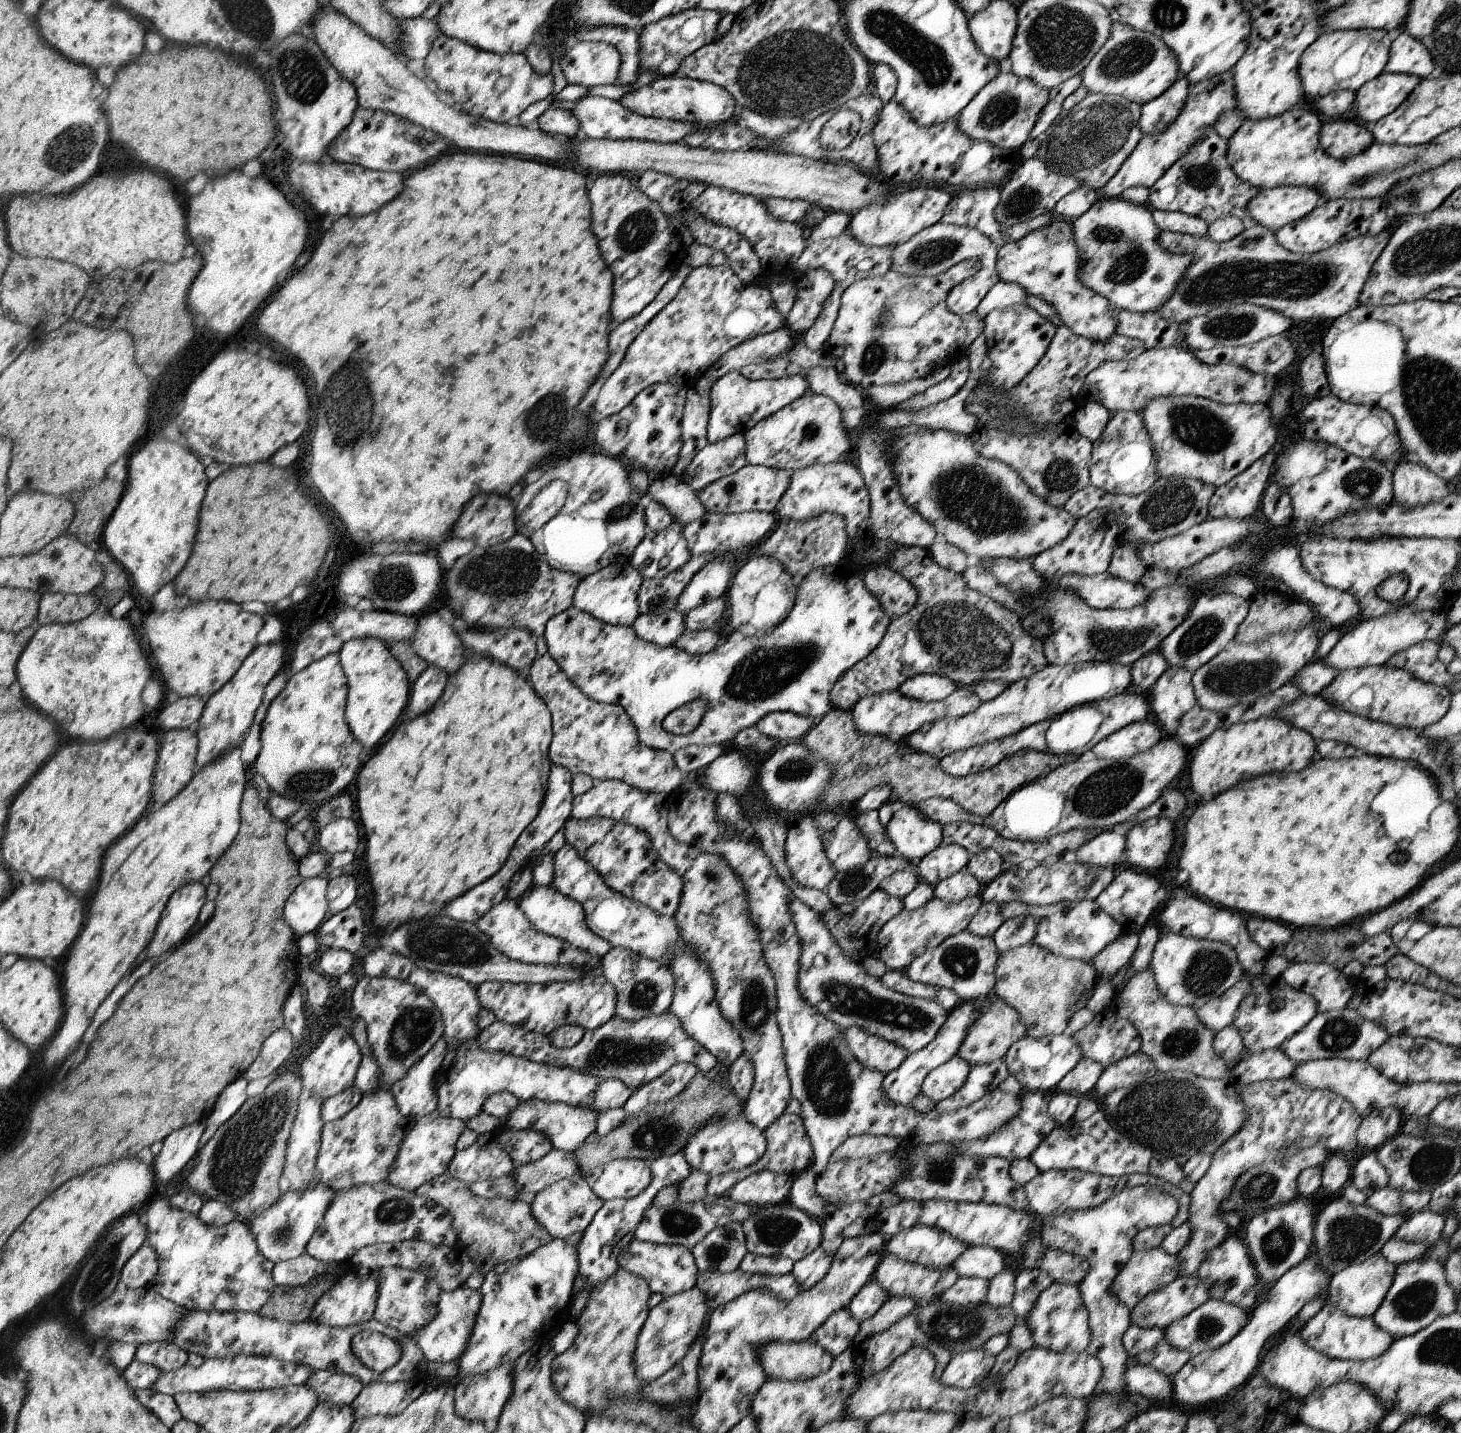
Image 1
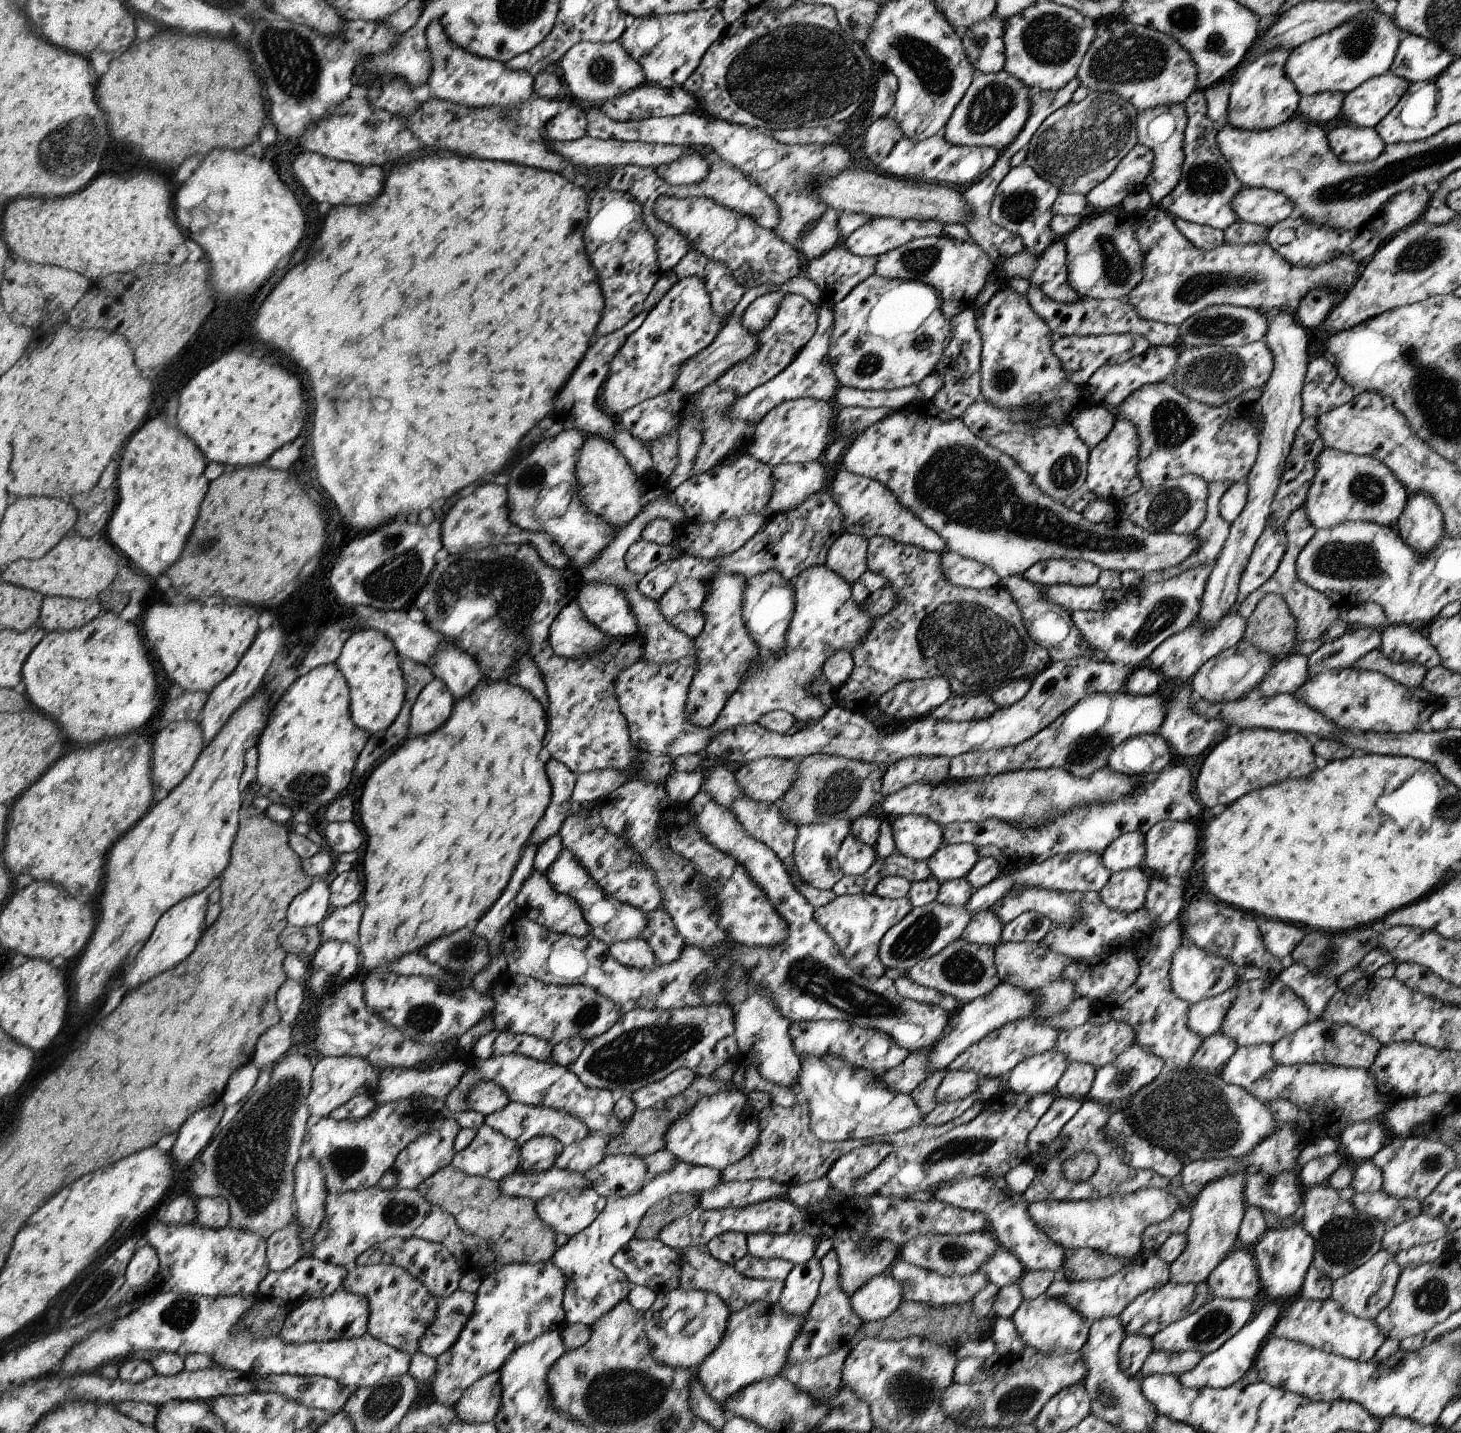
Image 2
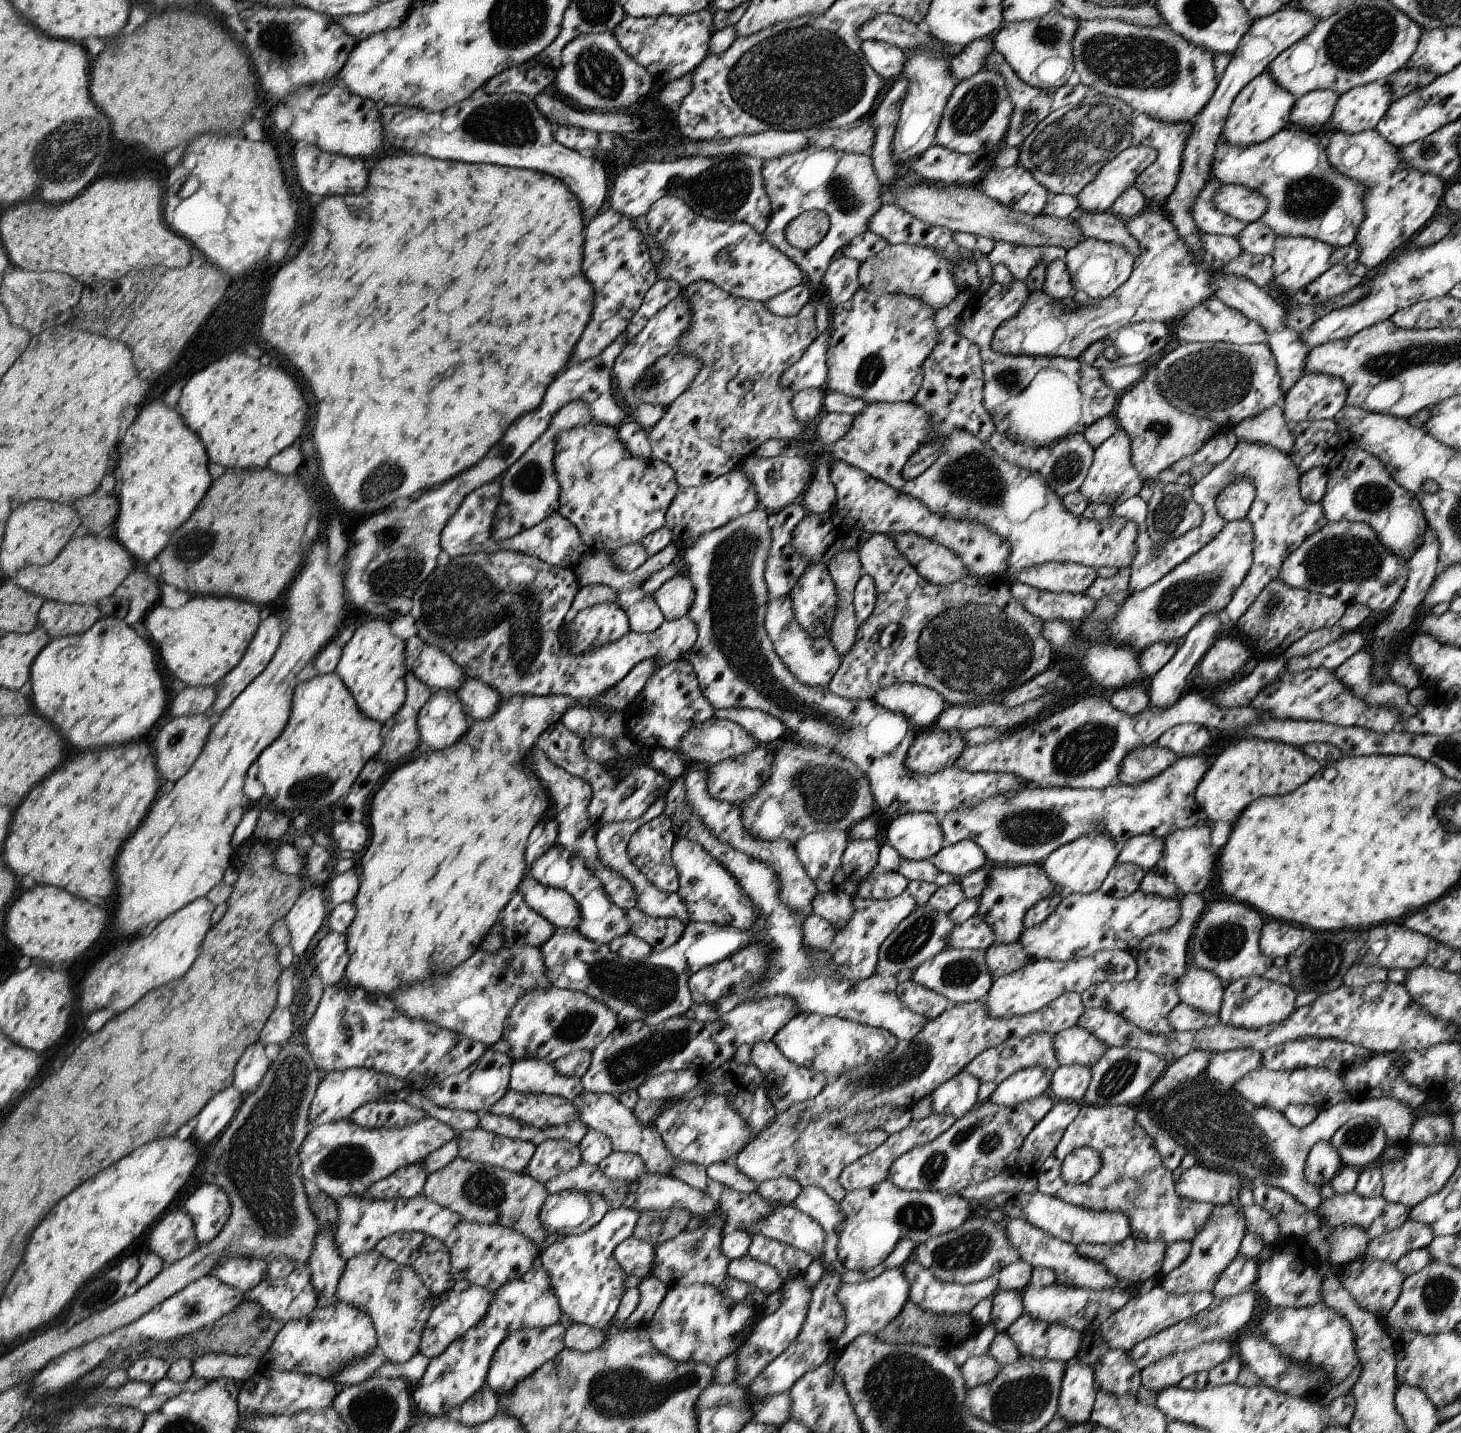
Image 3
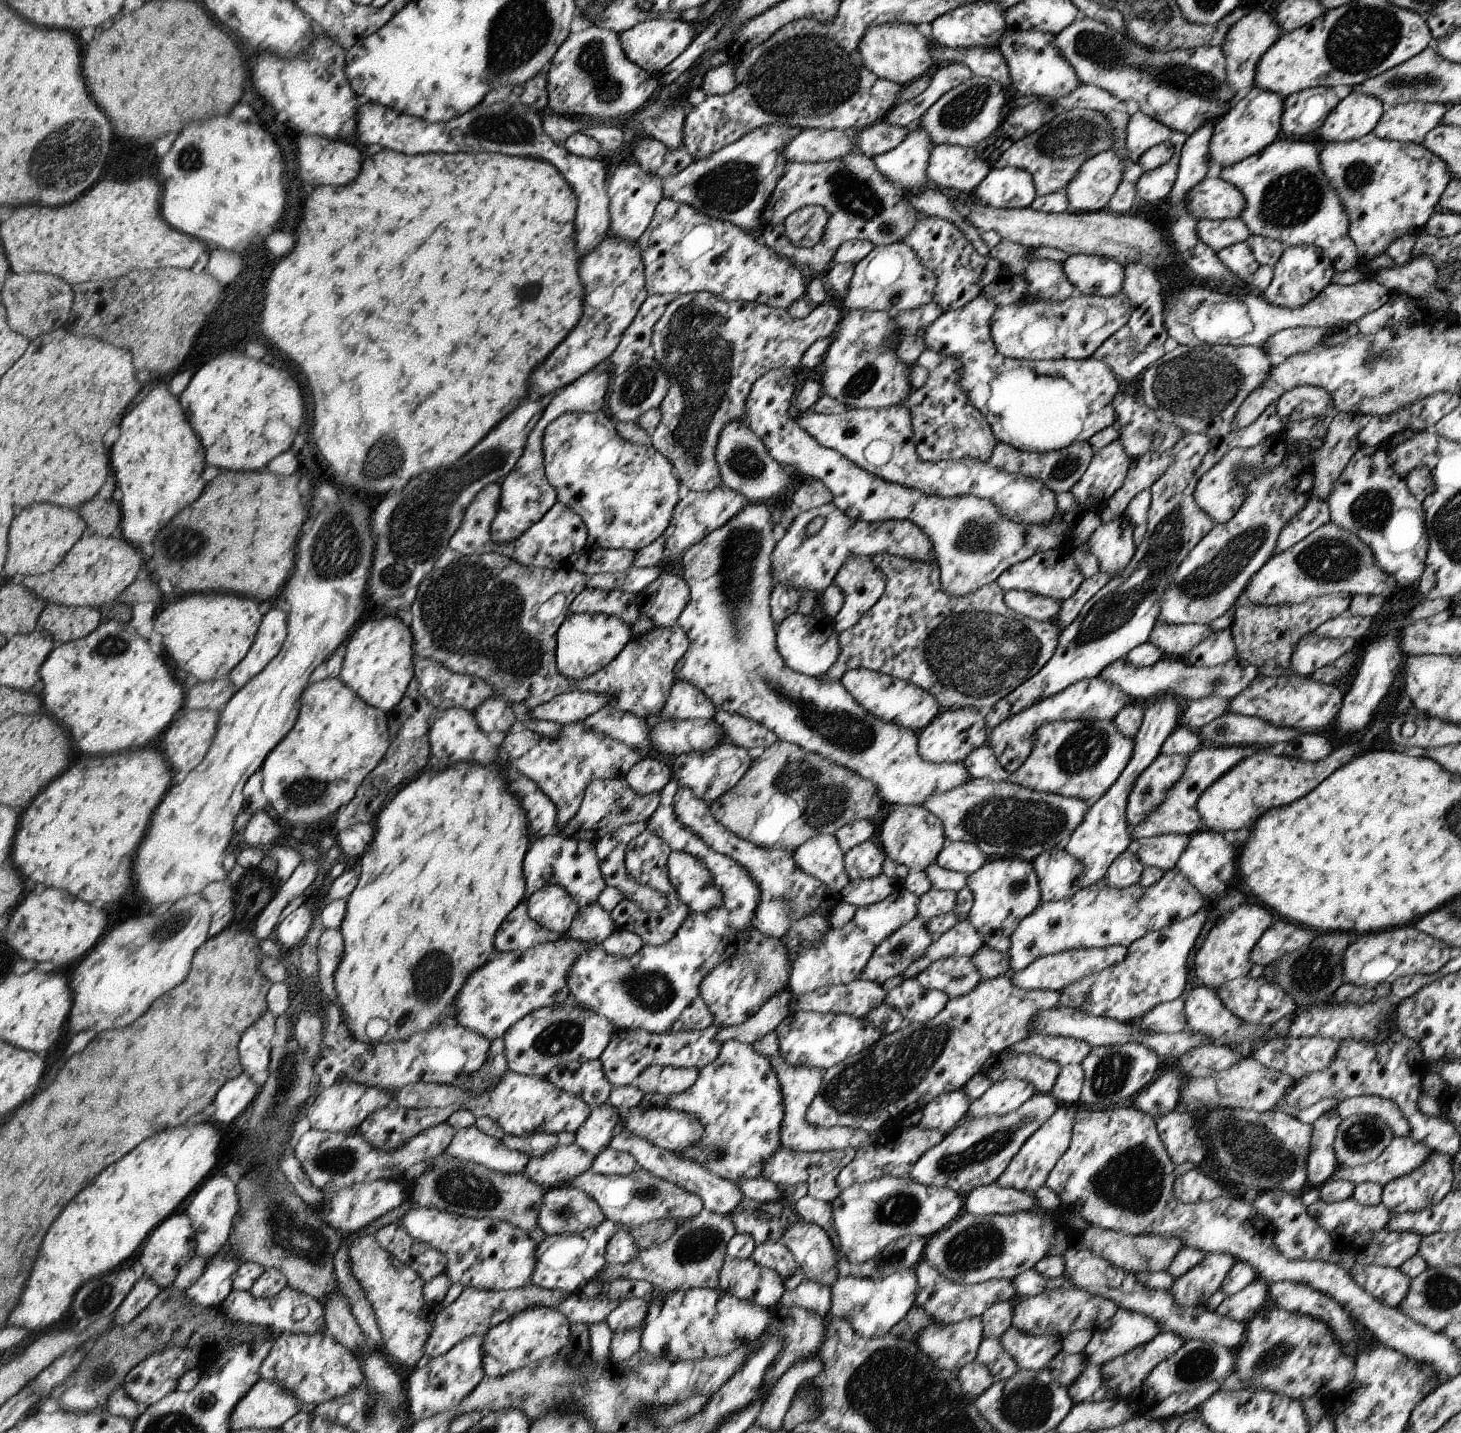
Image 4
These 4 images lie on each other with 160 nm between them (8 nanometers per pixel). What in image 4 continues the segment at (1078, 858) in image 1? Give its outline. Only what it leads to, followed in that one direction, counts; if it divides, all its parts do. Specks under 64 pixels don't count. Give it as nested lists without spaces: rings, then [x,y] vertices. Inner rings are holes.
[[[1176,833],[1144,837],[1134,839],[1127,850],[1135,854],[1145,867],[1158,867],[1167,871],[1176,868],[1190,839],[1187,834]]]

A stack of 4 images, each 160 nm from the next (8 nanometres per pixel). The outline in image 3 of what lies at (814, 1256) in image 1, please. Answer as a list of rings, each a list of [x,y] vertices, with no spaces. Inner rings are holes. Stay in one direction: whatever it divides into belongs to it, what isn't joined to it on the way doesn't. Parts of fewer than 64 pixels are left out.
[[[803,1276],[784,1281],[783,1299],[780,1308],[771,1315],[762,1317],[753,1328],[751,1335],[738,1348],[738,1372],[740,1377],[734,1382],[738,1386],[748,1387],[776,1357],[780,1357],[794,1341],[804,1328],[805,1318],[808,1314],[812,1300],[812,1289],[805,1283]]]

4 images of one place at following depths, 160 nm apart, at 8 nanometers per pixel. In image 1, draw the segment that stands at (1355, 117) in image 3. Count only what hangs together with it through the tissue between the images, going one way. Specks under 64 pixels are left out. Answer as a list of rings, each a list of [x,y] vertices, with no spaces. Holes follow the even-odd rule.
[[[1385,70],[1374,80],[1366,82],[1355,92],[1354,103],[1360,120],[1371,125],[1377,123],[1396,110],[1421,80],[1419,76]]]

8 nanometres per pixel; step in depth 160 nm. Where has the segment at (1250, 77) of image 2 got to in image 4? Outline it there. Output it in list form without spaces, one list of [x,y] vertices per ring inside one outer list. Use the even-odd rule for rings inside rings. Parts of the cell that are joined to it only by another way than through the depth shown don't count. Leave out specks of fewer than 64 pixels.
[[[1254,86],[1250,93],[1232,107],[1214,127],[1208,145],[1209,173],[1216,175],[1222,169],[1242,162],[1264,150],[1280,138],[1280,121],[1285,99],[1278,94]]]

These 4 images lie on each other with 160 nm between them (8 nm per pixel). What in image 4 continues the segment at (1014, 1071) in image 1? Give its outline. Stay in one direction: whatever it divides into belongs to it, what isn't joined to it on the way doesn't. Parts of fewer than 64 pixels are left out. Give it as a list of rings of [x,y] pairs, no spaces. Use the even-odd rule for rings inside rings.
[[[1007,1078],[988,1087],[988,1090],[980,1098],[970,1103],[969,1117],[980,1118],[982,1116],[1012,1113],[1023,1102],[1026,1102],[1035,1093],[1032,1083],[1019,1078]]]

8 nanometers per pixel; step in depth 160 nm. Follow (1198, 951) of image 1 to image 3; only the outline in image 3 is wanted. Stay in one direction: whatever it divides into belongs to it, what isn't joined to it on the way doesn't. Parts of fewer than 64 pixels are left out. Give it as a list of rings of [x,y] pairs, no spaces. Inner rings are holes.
[[[1188,966],[1179,978],[1179,997],[1190,1008],[1211,1015],[1218,1020],[1226,984],[1210,971]]]

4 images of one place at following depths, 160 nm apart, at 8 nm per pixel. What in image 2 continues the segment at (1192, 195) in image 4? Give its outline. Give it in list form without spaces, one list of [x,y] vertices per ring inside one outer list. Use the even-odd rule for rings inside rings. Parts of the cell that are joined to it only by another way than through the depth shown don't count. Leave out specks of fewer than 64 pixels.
[[[1242,187],[1231,202],[1240,221],[1264,225],[1271,229],[1281,220],[1294,216],[1293,202],[1281,192],[1266,188]]]

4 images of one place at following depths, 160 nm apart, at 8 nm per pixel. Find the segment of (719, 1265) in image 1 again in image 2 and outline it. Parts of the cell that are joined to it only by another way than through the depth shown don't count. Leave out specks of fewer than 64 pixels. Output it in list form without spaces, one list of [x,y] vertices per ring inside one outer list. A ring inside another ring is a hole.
[[[729,1232],[715,1236],[705,1245],[714,1258],[733,1266],[740,1258],[748,1254],[747,1237],[742,1233]]]

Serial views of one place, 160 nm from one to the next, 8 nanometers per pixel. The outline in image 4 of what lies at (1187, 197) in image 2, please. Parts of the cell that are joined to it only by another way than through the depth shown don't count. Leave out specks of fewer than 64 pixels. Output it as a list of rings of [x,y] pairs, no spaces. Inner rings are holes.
[[[1201,220],[1196,225],[1197,237],[1216,254],[1219,250],[1236,243],[1247,242],[1251,234],[1243,220]]]

